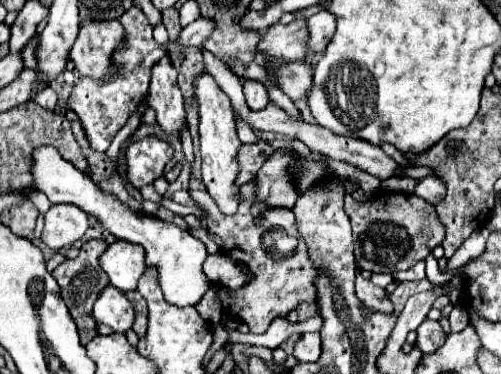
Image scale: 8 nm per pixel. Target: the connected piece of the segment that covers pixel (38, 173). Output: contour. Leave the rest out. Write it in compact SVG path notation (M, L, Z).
M52 146L36 148L32 158L34 158L32 190L44 192L52 204L76 204L86 214L96 216L110 234L118 236L120 240L128 240L144 246L146 264L158 268L160 286L168 302L176 306L194 306L204 296L204 292L212 286L212 282L202 272L202 264L208 258L206 246L198 238L194 238L188 230L180 230L178 226L162 222L158 218L150 218L150 216L140 218L126 204L120 204L112 194L100 190L100 186L96 186L90 176L84 176L78 168L74 168L74 164L64 160Z

